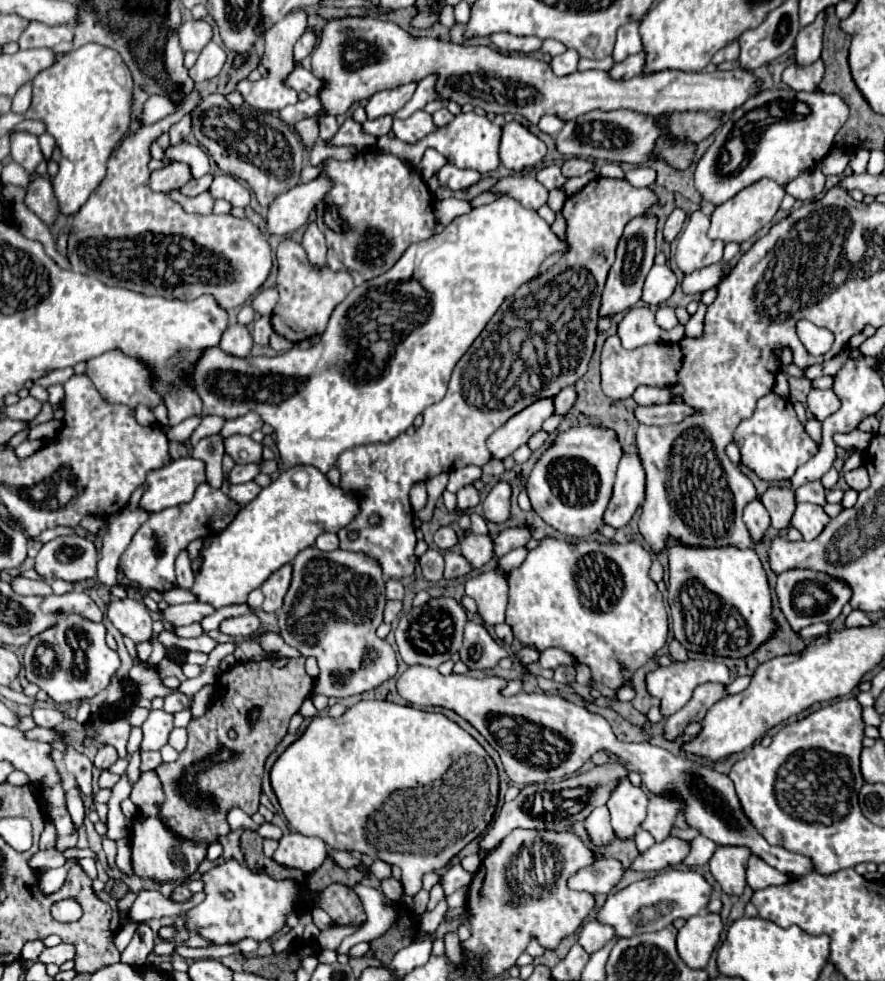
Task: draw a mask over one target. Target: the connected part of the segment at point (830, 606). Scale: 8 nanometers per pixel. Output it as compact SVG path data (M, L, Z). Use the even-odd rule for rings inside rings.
M794 567L792 571L780 573L776 593L780 607L794 631L800 631L818 621L834 621L852 597L848 583L840 583L840 579L832 579L832 575L824 575L824 571L812 571L808 567Z

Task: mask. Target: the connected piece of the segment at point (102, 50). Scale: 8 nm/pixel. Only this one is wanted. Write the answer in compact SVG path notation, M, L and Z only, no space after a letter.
M84 45L62 55L50 69L38 73L32 85L34 97L24 117L42 121L46 133L56 139L62 161L58 175L52 179L52 187L60 211L74 215L100 185L110 155L130 133L134 99L132 73L118 51L104 45Z

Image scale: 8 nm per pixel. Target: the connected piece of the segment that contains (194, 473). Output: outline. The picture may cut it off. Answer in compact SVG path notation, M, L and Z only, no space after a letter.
M192 455L176 459L166 467L148 473L148 491L140 499L140 505L148 511L160 511L172 505L188 503L200 483L206 481L206 463Z

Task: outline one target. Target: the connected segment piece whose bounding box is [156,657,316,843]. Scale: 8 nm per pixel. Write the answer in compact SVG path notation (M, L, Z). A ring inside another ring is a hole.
M304 657L288 659L284 667L274 667L270 659L244 661L232 665L218 677L216 695L204 715L192 717L188 723L188 745L174 763L162 763L156 773L164 785L166 803L162 805L162 817L166 825L180 837L190 841L214 843L220 835L226 835L228 823L226 813L232 807L244 809L248 815L258 811L260 785L266 757L276 749L288 731L290 717L300 709L306 697L316 687L316 679L304 671Z

